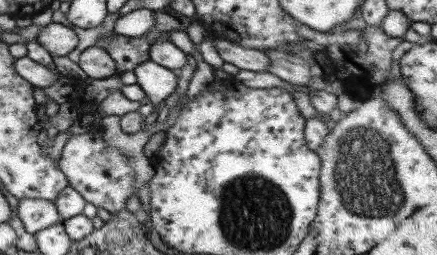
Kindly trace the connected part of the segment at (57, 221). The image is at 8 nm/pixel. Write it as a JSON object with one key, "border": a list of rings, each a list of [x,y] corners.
{"border":[[[18,198],[18,218],[28,233],[61,225],[64,220],[57,213],[56,204],[46,199]]]}

